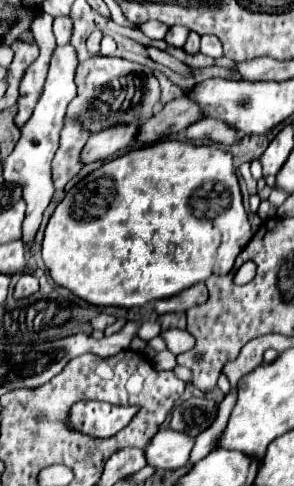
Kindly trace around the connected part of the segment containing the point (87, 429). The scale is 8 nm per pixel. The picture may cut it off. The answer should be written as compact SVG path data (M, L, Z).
M80 401L70 411L70 423L88 435L110 437L128 425L136 411L138 407L116 407L100 401Z

